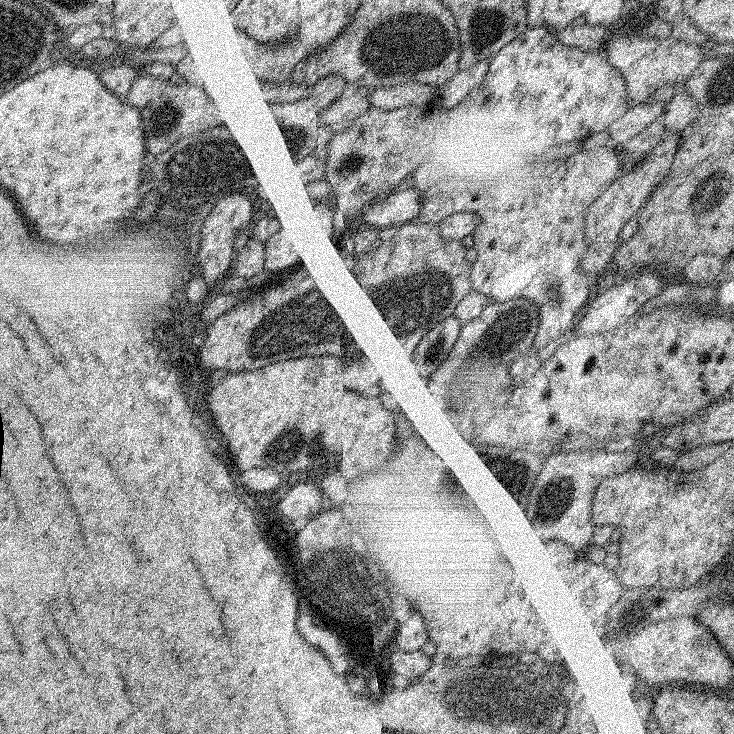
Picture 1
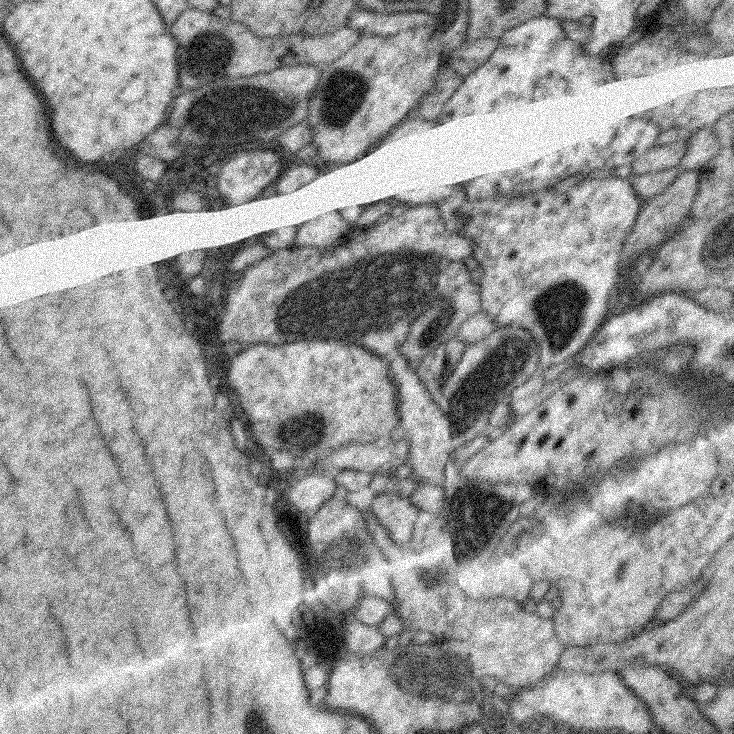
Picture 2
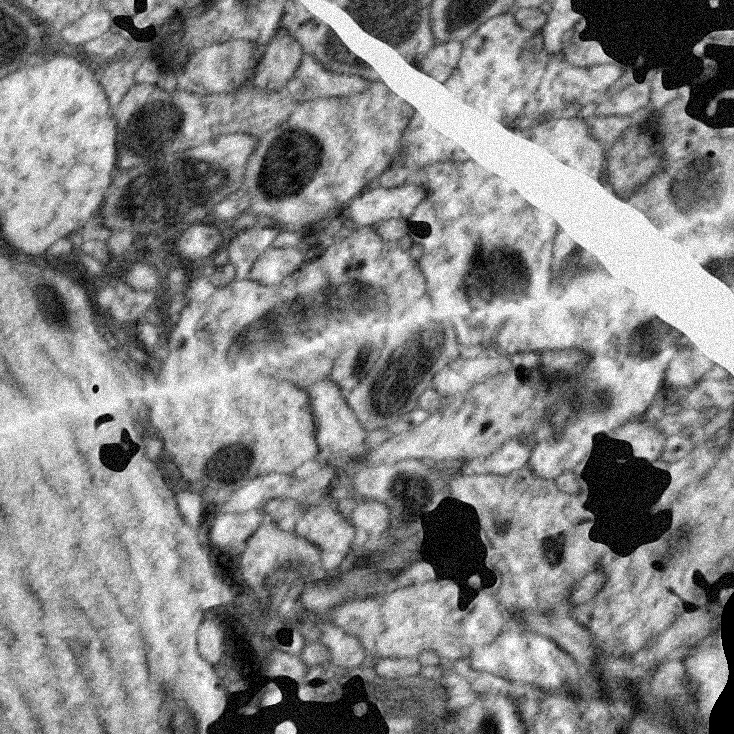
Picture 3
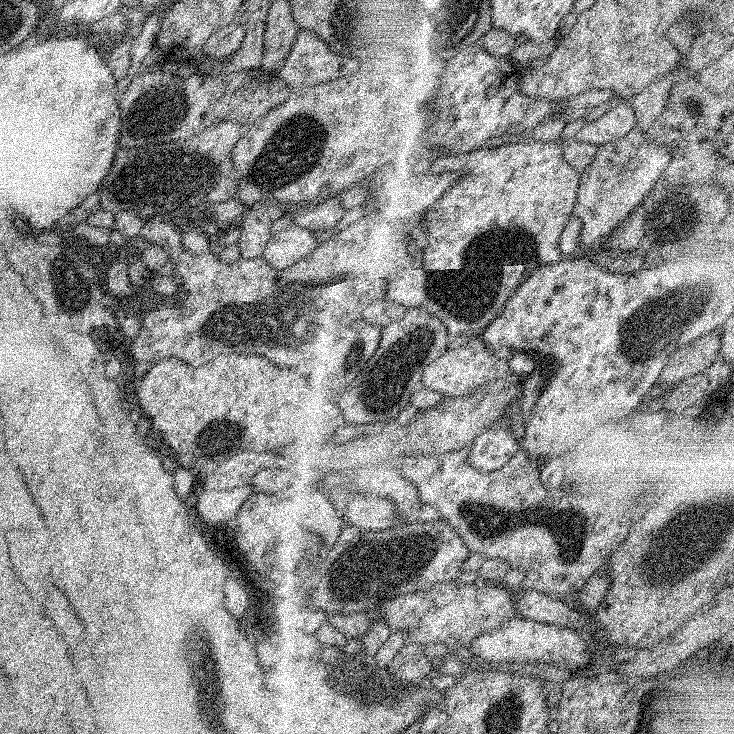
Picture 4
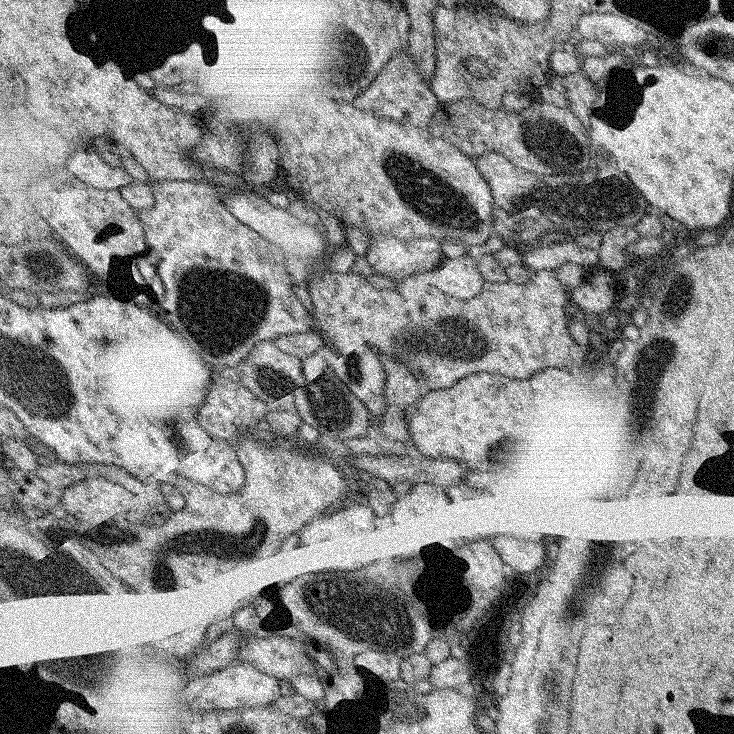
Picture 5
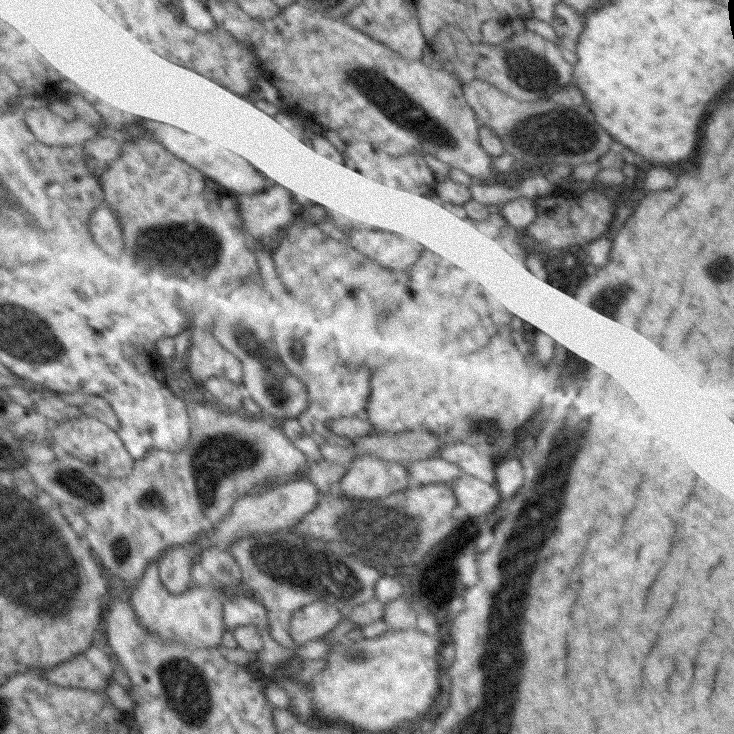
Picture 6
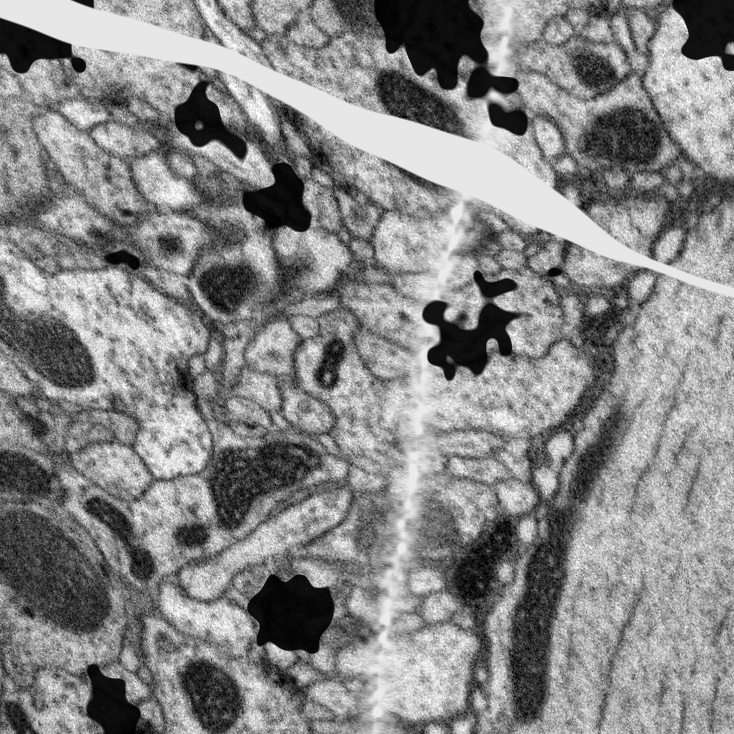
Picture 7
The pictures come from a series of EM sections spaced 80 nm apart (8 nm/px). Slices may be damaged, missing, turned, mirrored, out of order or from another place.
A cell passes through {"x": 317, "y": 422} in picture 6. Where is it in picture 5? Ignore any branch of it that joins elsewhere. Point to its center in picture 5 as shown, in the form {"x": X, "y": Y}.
{"x": 356, "y": 363}

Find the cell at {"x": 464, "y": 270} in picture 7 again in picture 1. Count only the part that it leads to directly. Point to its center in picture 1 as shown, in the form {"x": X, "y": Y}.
{"x": 286, "y": 247}

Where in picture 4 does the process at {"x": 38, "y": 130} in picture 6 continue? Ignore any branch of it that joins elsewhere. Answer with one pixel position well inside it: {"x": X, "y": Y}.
{"x": 619, "y": 121}

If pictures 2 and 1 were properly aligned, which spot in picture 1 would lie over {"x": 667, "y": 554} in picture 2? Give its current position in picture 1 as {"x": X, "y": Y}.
{"x": 729, "y": 487}

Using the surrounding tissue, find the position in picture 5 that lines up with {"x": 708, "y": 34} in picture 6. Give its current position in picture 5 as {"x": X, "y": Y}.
{"x": 720, "y": 108}

